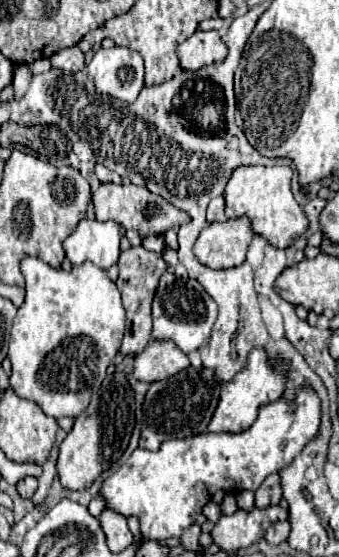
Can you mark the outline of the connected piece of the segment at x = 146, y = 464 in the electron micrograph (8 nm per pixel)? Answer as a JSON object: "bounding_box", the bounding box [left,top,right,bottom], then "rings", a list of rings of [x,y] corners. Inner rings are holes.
{"bounding_box":[100,389,320,539],"rings":[[[302,389],[294,409],[284,399],[278,399],[262,407],[254,425],[244,433],[202,433],[188,439],[166,441],[158,451],[138,447],[128,461],[102,483],[100,495],[106,499],[106,509],[124,517],[138,517],[140,531],[148,539],[178,537],[182,529],[196,521],[196,515],[212,497],[212,489],[232,489],[232,493],[244,489],[256,491],[270,473],[290,465],[316,435],[318,425],[320,399],[310,389]]]}

